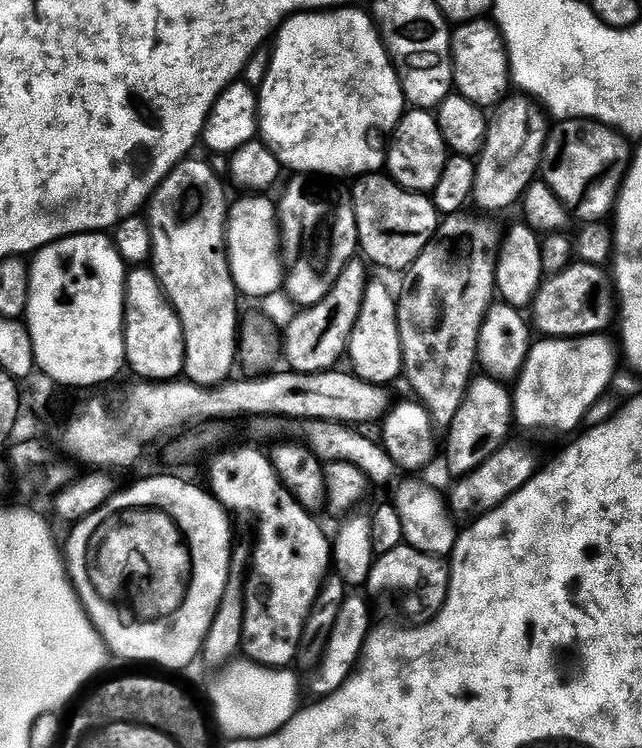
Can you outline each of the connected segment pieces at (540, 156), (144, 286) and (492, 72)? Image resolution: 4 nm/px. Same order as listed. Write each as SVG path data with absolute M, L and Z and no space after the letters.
M523 94L514 96L505 99L495 109L496 117L493 115L489 119L484 149L480 151L476 160L476 177L474 178L471 203L477 204L484 212L504 212L511 204L519 205L528 187L537 179L544 163L544 143L548 140L550 131L549 117L535 99Z
M136 266L124 277L124 355L129 369L137 372L144 382L171 382L184 371L186 362L186 342L184 327L164 293L164 287L158 282L155 271L148 266Z
M491 19L471 20L453 31L452 82L459 95L485 110L499 105L509 95L508 48L504 44L503 34Z

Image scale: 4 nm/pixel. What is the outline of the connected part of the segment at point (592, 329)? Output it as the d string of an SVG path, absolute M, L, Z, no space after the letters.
M569 264L541 283L536 291L536 299L530 305L530 316L535 331L544 332L540 334L548 338L575 338L603 333L604 327L614 320L614 288L609 273L594 264Z

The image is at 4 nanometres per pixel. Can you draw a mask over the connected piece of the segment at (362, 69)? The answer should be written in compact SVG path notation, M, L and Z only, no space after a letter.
M345 6L335 10L313 10L310 12L298 12L295 16L289 16L280 25L274 36L274 47L272 48L272 61L266 78L260 83L258 89L260 97L260 127L259 135L265 144L276 153L281 165L285 169L293 168L291 171L296 174L319 174L329 178L359 178L369 174L376 174L386 164L386 141L391 133L395 132L397 124L400 123L406 111L404 91L400 85L400 73L392 55L388 52L388 45L384 43L380 29L375 19L356 8Z

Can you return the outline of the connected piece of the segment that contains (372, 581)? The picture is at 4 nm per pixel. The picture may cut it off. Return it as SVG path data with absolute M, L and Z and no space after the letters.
M403 543L394 550L375 557L367 578L367 595L385 596L400 611L400 616L404 619L401 621L427 622L440 613L446 602L449 575L449 565L441 557L431 556Z

